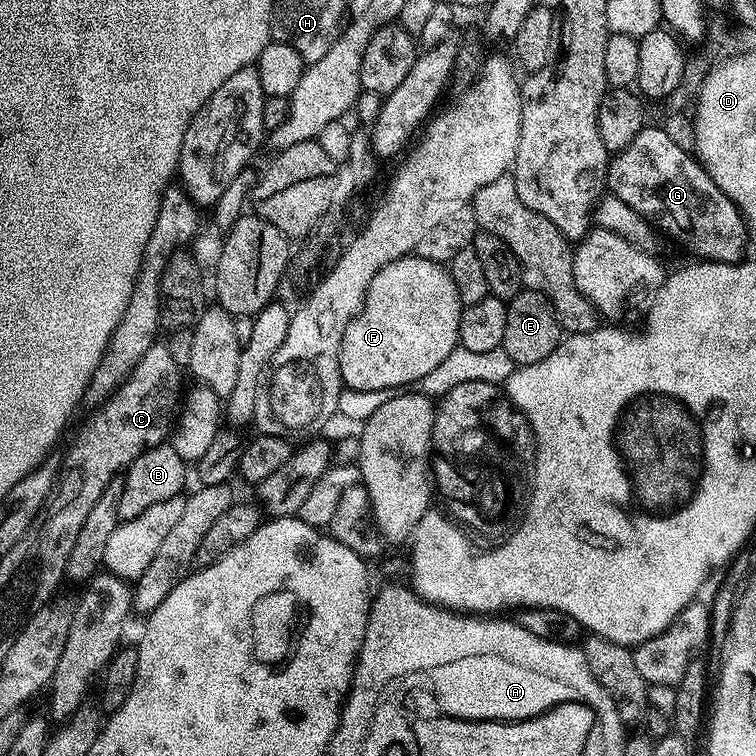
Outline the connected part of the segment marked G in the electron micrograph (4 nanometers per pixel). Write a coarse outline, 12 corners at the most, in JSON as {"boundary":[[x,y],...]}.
{"boundary":[[662,127],[607,187],[705,261],[739,264],[743,212]]}

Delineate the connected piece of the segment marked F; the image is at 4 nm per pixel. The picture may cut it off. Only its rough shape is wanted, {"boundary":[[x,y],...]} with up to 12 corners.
{"boundary":[[415,254],[346,326],[344,388],[412,386],[460,339],[447,267]]}

